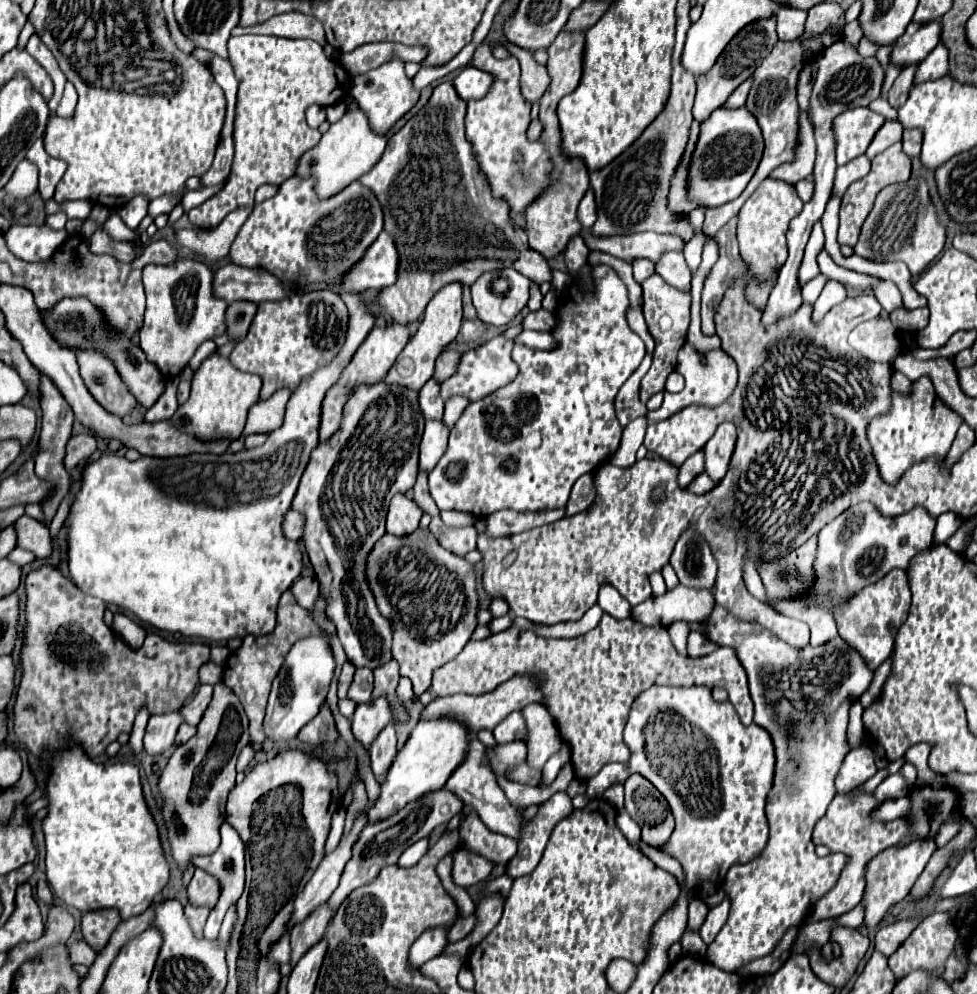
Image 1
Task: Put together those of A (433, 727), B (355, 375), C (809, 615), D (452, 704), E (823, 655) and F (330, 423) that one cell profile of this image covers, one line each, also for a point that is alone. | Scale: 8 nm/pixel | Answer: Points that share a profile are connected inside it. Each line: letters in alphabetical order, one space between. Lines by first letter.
A
B F
C
D
E

